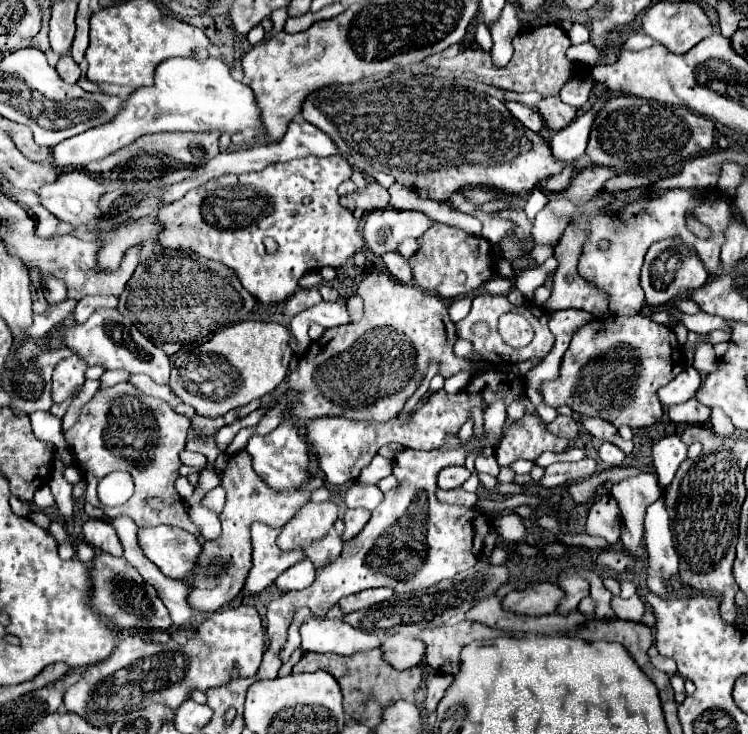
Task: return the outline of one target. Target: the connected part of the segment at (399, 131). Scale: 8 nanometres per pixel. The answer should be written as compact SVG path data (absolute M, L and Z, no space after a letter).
M399 70L379 80L367 78L355 84L337 84L331 88L335 92L329 92L329 86L311 92L303 102L301 116L329 134L341 152L365 160L375 170L393 174L403 186L427 188L433 200L447 200L453 192L471 184L485 184L507 194L525 196L541 180L563 172L567 166L561 160L555 160L549 142L541 134L519 124L501 100L461 86L457 80L445 80L431 74L413 76L409 70Z

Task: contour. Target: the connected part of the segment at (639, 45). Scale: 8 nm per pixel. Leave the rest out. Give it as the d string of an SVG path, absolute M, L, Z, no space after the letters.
M633 34L633 36L629 36L629 38L625 40L623 48L629 48L629 50L643 50L643 48L653 46L653 44L655 44L655 40L649 38L647 34Z

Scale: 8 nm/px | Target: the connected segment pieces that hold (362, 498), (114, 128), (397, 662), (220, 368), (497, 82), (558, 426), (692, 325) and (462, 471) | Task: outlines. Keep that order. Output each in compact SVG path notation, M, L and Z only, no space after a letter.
M355 482L349 490L347 490L347 496L345 496L345 502L349 508L367 508L367 510L373 510L379 502L381 502L383 494L377 486L367 486L367 484L361 484L361 482Z
M191 56L185 58L171 58L171 60L163 60L157 70L155 70L155 84L151 88L139 88L135 92L129 94L129 98L123 102L119 114L115 116L115 120L91 128L79 136L67 138L63 142L59 142L53 148L53 162L59 168L67 168L67 166L87 166L93 160L99 160L107 154L117 152L119 148L131 144L135 138L143 136L143 134L151 134L151 132L173 132L173 130L181 130L181 132L209 132L209 130L217 130L217 132L243 132L243 130L255 130L259 132L261 128L261 118L259 118L259 110L255 106L255 94L249 86L237 82L231 78L229 66L223 64L219 58L209 56L207 60L199 62Z
M395 634L391 636L385 644L381 644L385 660L397 668L397 670L407 670L417 666L423 660L425 654L425 644L415 638L415 636L405 636L405 634Z
M237 322L233 326L227 326L225 330L217 332L209 342L201 344L183 366L175 366L171 370L171 390L187 404L191 404L199 414L203 416L219 416L223 412L229 412L233 408L245 406L255 398L261 398L269 392L273 392L279 382L289 372L289 360L293 358L293 350L289 348L289 330L275 322Z
M545 24L545 26L539 26L539 28L529 28L529 30L515 36L515 40L513 40L515 54L513 54L511 62L503 68L493 64L491 52L485 52L475 44L465 46L455 56L441 58L439 68L449 72L453 78L459 78L459 80L465 80L465 82L471 82L471 84L495 86L495 88L513 90L513 92L519 92L519 94L521 92L539 92L543 96L543 100L537 104L537 112L541 114L545 126L549 130L557 132L565 126L569 126L577 116L577 108L569 106L569 104L563 104L563 100L559 98L561 88L569 80L587 74L581 64L567 58L565 52L567 52L569 46L571 46L571 42L569 42L567 34L563 32L563 28L559 28L555 24Z
M557 416L555 422L549 424L549 430L563 436L563 438L573 440L577 436L577 432L579 432L579 424L577 424L577 420L573 416Z
M707 312L681 314L681 316L679 316L679 322L681 322L687 330L691 330L691 332L695 332L695 334L701 334L701 336L707 336L709 332L713 332L713 330L717 330L717 328L725 328L723 318L711 316L711 314L707 314Z
M449 466L443 472L439 472L437 484L443 490L453 490L453 488L459 488L469 476L471 476L471 472L465 466Z

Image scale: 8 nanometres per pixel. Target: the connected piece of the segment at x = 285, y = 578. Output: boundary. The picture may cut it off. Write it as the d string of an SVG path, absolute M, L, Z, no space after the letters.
M301 560L299 564L291 566L283 574L279 574L275 584L281 592L289 592L289 590L297 590L297 588L307 588L313 584L313 580L315 580L315 566L307 564L307 560Z

